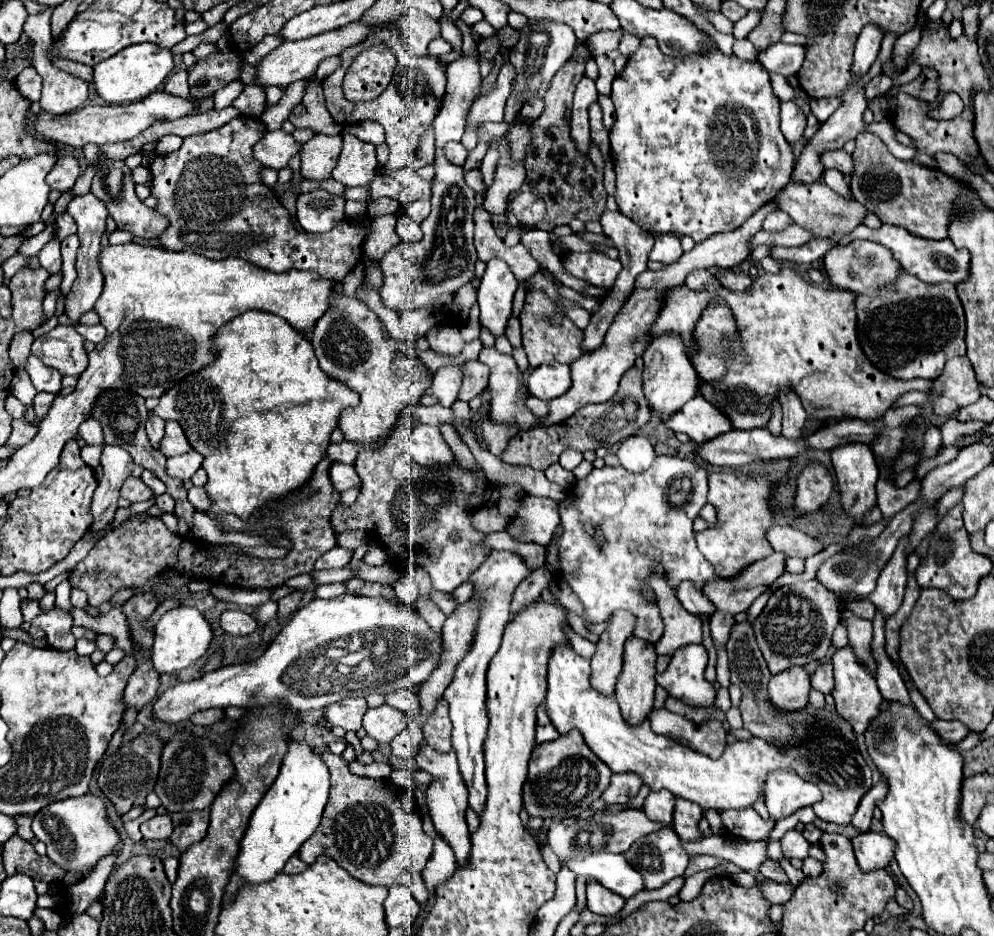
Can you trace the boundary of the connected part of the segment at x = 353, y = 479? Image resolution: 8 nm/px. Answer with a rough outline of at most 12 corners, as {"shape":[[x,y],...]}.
{"shape":[[332,464],[330,480],[338,492],[360,486],[354,466]]}

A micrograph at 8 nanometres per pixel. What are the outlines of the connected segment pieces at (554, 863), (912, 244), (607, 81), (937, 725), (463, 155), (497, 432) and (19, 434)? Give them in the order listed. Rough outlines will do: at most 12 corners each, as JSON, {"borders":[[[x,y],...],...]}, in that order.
{"borders":[[[542,846],[542,858],[546,866],[558,874],[562,864],[556,854]],[[860,224],[838,244],[864,238],[888,246],[922,282],[960,284],[970,254],[952,240],[926,240],[904,228]],[[606,55],[595,57],[599,95],[610,96],[616,77],[613,61]],[[936,720],[930,728],[946,742],[960,742],[968,728],[956,720]],[[448,142],[446,150],[452,164],[462,166],[468,150],[460,142]],[[490,416],[482,420],[484,440],[494,456],[500,456],[514,426],[494,424]],[[26,418],[12,422],[12,436],[6,446],[20,448],[38,432]]]}

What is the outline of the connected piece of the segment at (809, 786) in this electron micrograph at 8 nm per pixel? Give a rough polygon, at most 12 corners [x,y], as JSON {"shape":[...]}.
{"shape":[[792,768],[770,772],[766,806],[782,820],[822,800],[816,784]]}

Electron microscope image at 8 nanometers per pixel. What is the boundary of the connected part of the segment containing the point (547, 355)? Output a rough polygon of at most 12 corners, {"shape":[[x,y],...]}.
{"shape":[[544,292],[526,294],[522,348],[532,368],[572,364],[582,330],[570,318],[552,326],[556,306]]}

